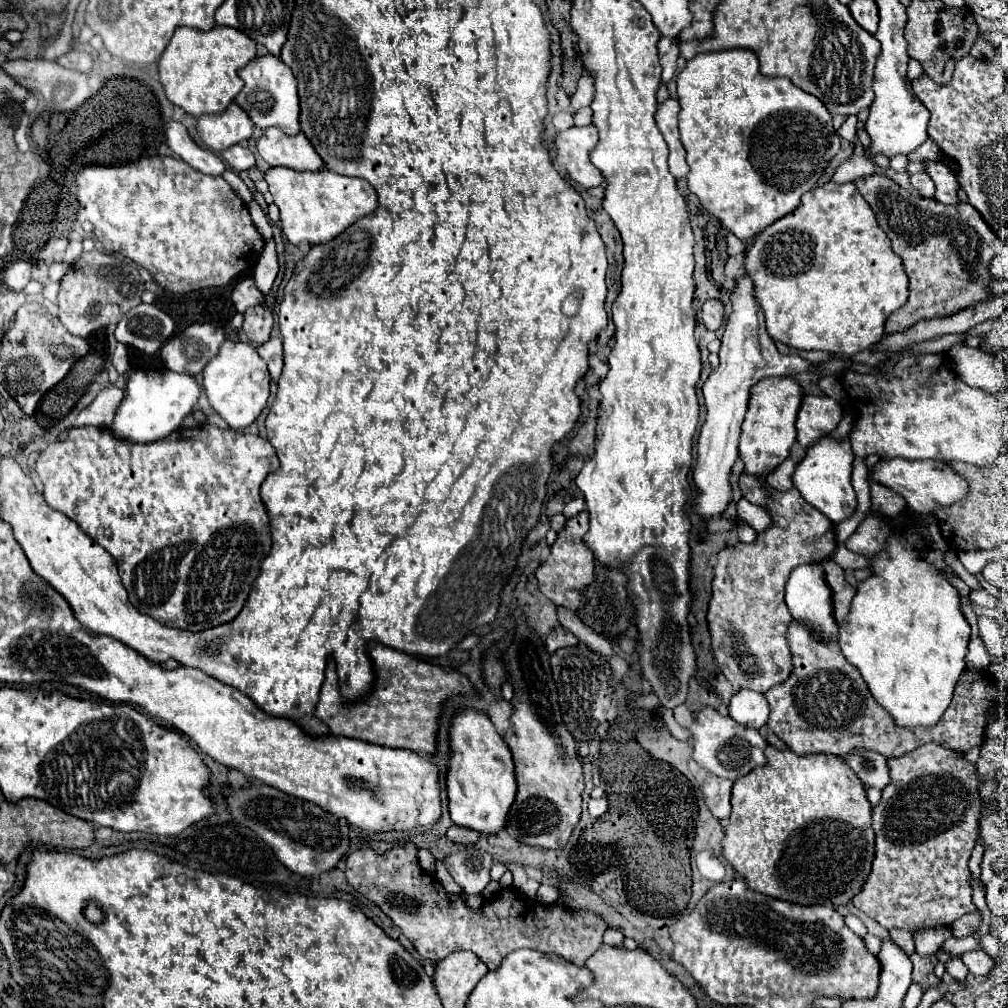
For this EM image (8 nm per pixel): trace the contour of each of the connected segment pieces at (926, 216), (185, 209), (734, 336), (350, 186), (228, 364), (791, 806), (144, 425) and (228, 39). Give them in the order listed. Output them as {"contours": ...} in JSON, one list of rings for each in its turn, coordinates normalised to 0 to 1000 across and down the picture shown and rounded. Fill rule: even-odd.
{"contours":[[[[862,174],[850,178],[848,184],[868,209],[872,225],[884,237],[902,273],[902,297],[880,316],[878,330],[896,330],[916,316],[941,314],[989,295],[981,287],[989,279],[983,271],[983,257],[995,245],[995,239],[979,225],[965,203],[941,205],[926,197],[908,195],[880,174]]],[[[144,154],[144,156],[139,156],[136,160],[132,160],[132,162],[124,162],[122,164],[112,164],[112,166],[104,166],[104,164],[92,164],[92,166],[84,166],[84,168],[80,168],[78,170],[78,174],[76,174],[76,197],[78,197],[78,201],[80,201],[80,205],[78,205],[78,209],[76,209],[76,217],[78,219],[88,219],[88,221],[78,221],[74,217],[74,223],[72,223],[72,229],[68,231],[68,235],[57,235],[57,236],[66,236],[70,240],[74,240],[79,242],[79,255],[82,251],[88,251],[88,249],[92,249],[92,247],[96,247],[96,249],[102,249],[102,251],[108,251],[108,253],[116,253],[116,255],[120,255],[120,257],[124,257],[126,261],[133,260],[138,261],[138,263],[142,263],[144,267],[148,267],[150,271],[152,271],[152,275],[154,275],[154,279],[160,283],[160,285],[164,285],[166,289],[170,289],[170,291],[188,291],[188,289],[193,289],[193,287],[201,287],[201,285],[219,285],[219,283],[225,283],[233,273],[237,273],[237,271],[241,271],[241,269],[245,269],[245,267],[251,267],[253,265],[253,261],[255,261],[255,255],[257,255],[257,251],[259,251],[259,247],[261,247],[261,235],[257,233],[257,229],[253,227],[253,223],[251,223],[251,219],[249,219],[249,215],[247,215],[247,209],[245,209],[245,203],[235,195],[235,191],[229,188],[229,184],[227,182],[223,182],[219,176],[205,176],[205,174],[201,174],[201,172],[197,172],[197,170],[191,170],[189,168],[189,164],[186,164],[184,160],[180,160],[180,158],[174,158],[173,155],[170,154]]],[[[739,273],[731,279],[729,289],[725,293],[725,313],[721,316],[717,334],[715,334],[715,360],[703,372],[697,382],[697,394],[701,404],[701,416],[693,430],[691,439],[691,461],[689,461],[689,481],[693,485],[693,493],[689,495],[688,503],[697,513],[711,513],[717,509],[721,499],[725,497],[725,483],[723,483],[723,467],[731,453],[733,441],[733,424],[737,420],[743,388],[749,380],[759,374],[777,374],[777,372],[791,372],[791,370],[809,370],[814,366],[811,360],[799,358],[793,350],[775,352],[767,340],[767,336],[759,328],[759,316],[753,301],[747,295],[747,281]]],[[[269,166],[263,172],[263,180],[267,184],[267,191],[273,197],[273,203],[277,205],[281,231],[289,243],[324,241],[332,237],[336,231],[340,231],[346,223],[350,223],[362,213],[368,213],[372,205],[376,205],[374,191],[364,180],[334,174],[326,168],[299,172],[285,166]]],[[[223,336],[217,344],[217,350],[201,366],[201,386],[205,390],[209,404],[233,428],[241,428],[259,412],[267,396],[267,384],[269,384],[269,374],[265,360],[257,354],[253,344],[241,338]]],[[[759,743],[761,759],[733,771],[725,789],[725,811],[717,830],[717,850],[737,868],[743,882],[791,898],[840,898],[856,882],[868,852],[864,797],[858,781],[834,751],[791,749],[783,743]]],[[[134,366],[126,378],[124,396],[118,402],[114,418],[110,420],[110,428],[116,434],[134,439],[150,439],[166,434],[176,424],[180,424],[182,416],[191,408],[195,396],[199,392],[199,382],[191,372],[174,370],[170,366],[162,368],[138,368]]],[[[211,27],[209,31],[176,29],[160,53],[158,80],[164,86],[166,98],[191,116],[215,114],[231,102],[231,96],[241,88],[237,68],[255,57],[255,45],[243,33],[229,27]]]]}

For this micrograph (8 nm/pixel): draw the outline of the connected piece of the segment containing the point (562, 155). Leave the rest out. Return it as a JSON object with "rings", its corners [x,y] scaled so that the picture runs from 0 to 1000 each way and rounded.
{"rings":[[[590,124],[566,126],[563,130],[557,130],[551,138],[551,160],[563,170],[563,174],[570,182],[578,184],[580,188],[588,188],[600,180],[594,168],[590,168],[590,164],[584,158],[584,152],[590,144]]]}

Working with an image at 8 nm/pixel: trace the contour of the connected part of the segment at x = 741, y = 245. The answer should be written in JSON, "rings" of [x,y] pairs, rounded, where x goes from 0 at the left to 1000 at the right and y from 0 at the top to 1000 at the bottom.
{"rings":[[[721,231],[721,251],[723,251],[723,255],[727,255],[731,251],[739,251],[739,245],[741,245],[741,239],[729,235],[727,231]]]}

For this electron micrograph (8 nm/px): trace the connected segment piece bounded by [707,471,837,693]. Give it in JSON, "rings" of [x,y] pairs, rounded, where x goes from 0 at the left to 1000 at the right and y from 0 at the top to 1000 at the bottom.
{"rings":[[[741,467],[735,469],[733,483],[739,495],[765,509],[765,523],[751,529],[747,539],[733,537],[711,549],[701,618],[707,636],[705,646],[717,670],[733,682],[759,688],[773,676],[779,676],[787,664],[779,636],[779,626],[787,612],[777,594],[783,568],[789,561],[818,557],[828,547],[830,537],[824,517],[805,503],[791,485],[767,485],[761,479],[761,471],[753,473]]]}

